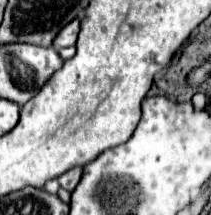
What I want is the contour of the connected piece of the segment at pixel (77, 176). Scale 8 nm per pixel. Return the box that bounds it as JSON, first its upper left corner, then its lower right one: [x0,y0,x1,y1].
[58,167,82,191]

